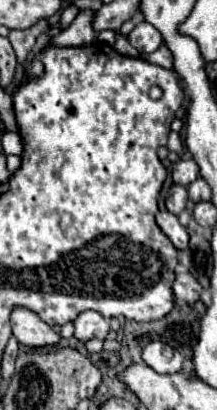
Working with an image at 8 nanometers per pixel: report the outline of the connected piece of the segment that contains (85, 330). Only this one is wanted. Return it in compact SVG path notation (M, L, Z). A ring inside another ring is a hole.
M83 311L73 321L75 325L75 337L79 341L89 341L93 337L105 339L109 333L109 323L97 313L97 311Z

